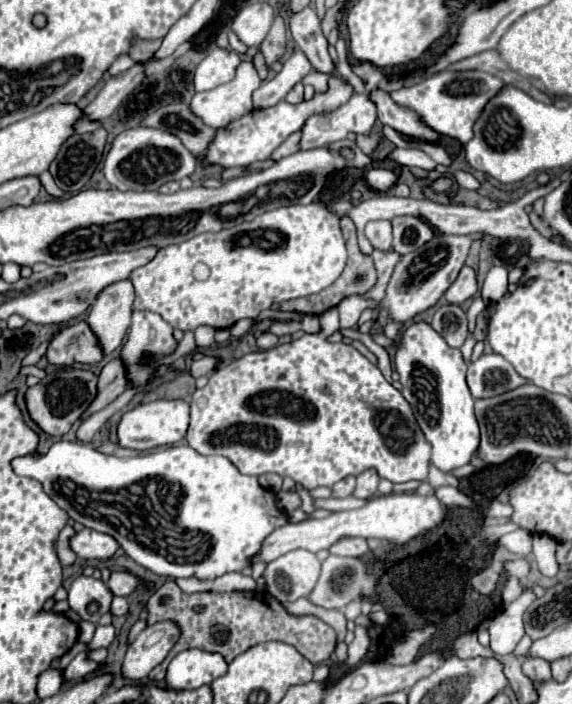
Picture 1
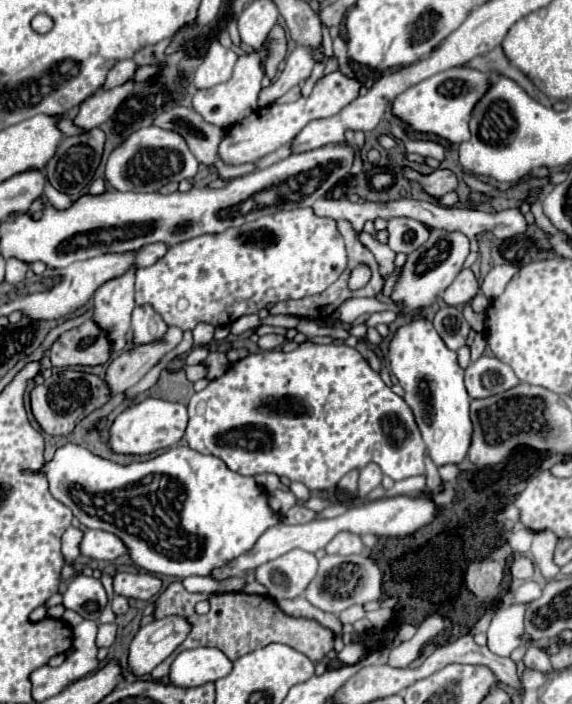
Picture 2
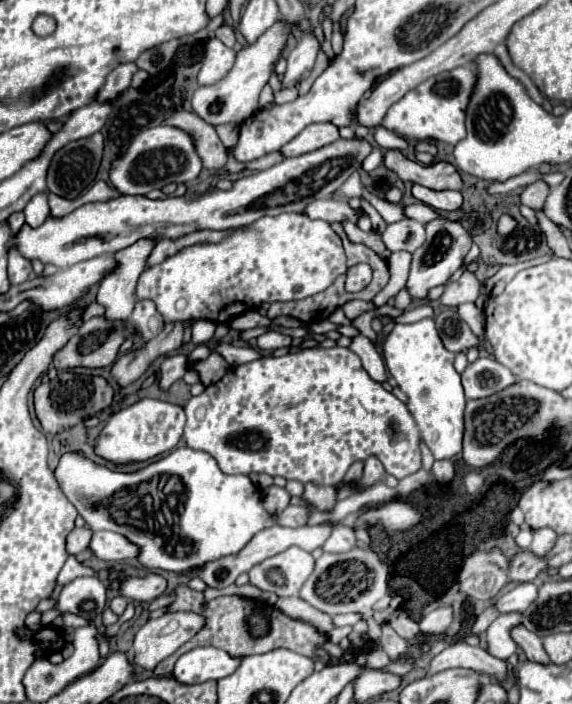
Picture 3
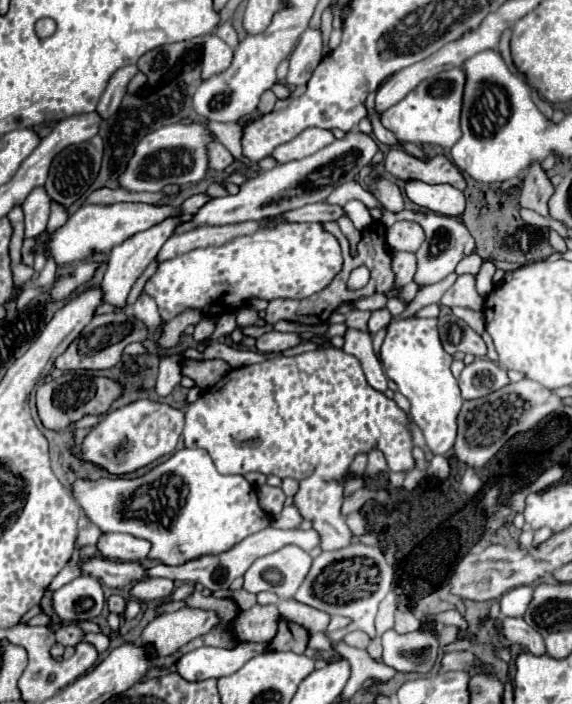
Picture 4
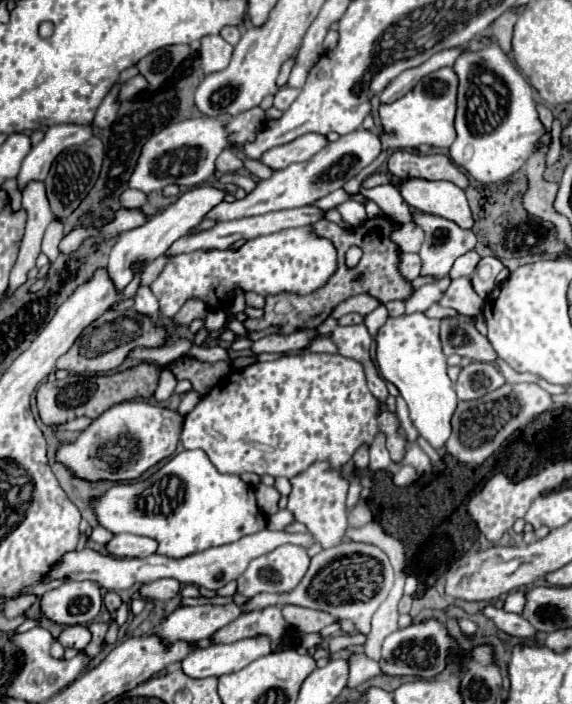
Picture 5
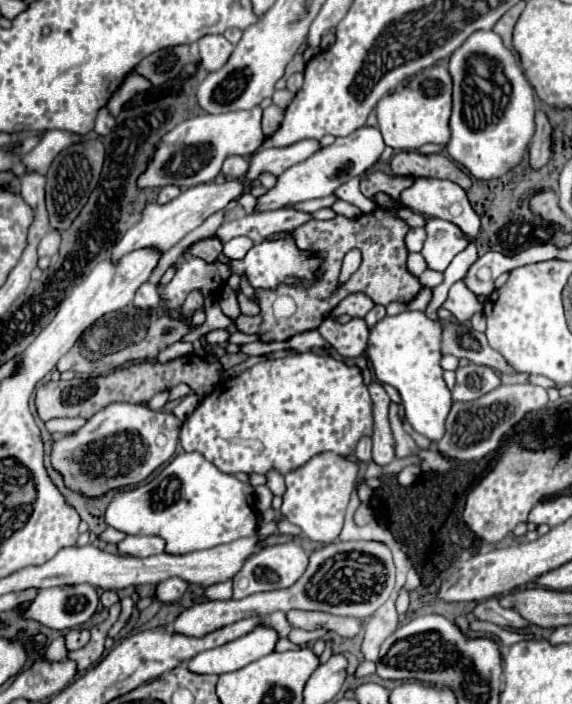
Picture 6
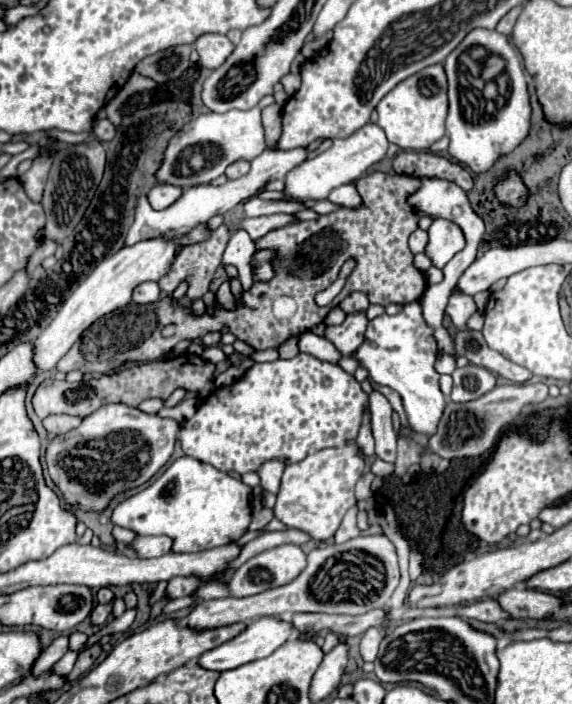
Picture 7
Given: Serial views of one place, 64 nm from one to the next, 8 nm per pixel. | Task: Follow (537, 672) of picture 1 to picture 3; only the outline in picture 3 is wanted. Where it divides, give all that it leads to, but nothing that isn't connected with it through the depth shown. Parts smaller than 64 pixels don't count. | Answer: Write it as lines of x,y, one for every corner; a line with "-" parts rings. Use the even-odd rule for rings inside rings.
524,624
514,626
514,628
510,630
510,634
512,634
512,640
514,640
522,650
524,650
524,654
526,654
528,660
544,662
544,664
550,662
546,650
544,650
544,646
542,646
542,638
540,638
538,634
530,632

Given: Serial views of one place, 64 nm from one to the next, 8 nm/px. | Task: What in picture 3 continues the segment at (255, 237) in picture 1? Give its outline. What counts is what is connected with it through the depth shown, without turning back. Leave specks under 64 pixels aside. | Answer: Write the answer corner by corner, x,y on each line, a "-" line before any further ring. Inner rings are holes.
280,214
256,220
248,228
238,228
230,234
230,238
220,244
196,244
184,248
182,252
166,258
158,266
150,266
142,272
136,298
138,300
154,300
158,312
164,322
184,320
190,326
194,320
212,320
216,324
224,324
244,310
258,308
262,302
278,302
278,300
300,300
314,296
326,290
340,274
346,272
346,256
338,234
330,228
328,222
304,218
304,214

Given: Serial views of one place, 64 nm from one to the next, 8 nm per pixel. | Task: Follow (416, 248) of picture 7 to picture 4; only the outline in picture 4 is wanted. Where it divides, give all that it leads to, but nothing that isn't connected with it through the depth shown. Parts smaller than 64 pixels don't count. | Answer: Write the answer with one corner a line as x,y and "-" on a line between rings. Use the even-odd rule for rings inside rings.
396,222
386,230
386,242
392,246
392,250
404,250
404,252
416,252
420,244
424,242
424,230
416,226
416,222

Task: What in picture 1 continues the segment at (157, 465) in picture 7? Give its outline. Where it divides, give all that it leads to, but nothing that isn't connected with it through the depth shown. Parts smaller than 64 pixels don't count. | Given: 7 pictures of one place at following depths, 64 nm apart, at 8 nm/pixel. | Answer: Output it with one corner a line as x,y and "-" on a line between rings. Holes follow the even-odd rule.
152,400
142,402
122,414
118,424
118,446
132,448
132,450
152,450
162,444
172,446
178,444
188,430
188,402
184,400

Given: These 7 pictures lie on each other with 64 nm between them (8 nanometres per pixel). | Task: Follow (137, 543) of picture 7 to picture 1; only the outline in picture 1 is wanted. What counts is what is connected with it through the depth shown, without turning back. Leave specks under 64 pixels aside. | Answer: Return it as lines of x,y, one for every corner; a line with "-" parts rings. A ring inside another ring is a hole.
82,528
70,542
72,550
84,560
108,560
116,554
120,544
104,532

